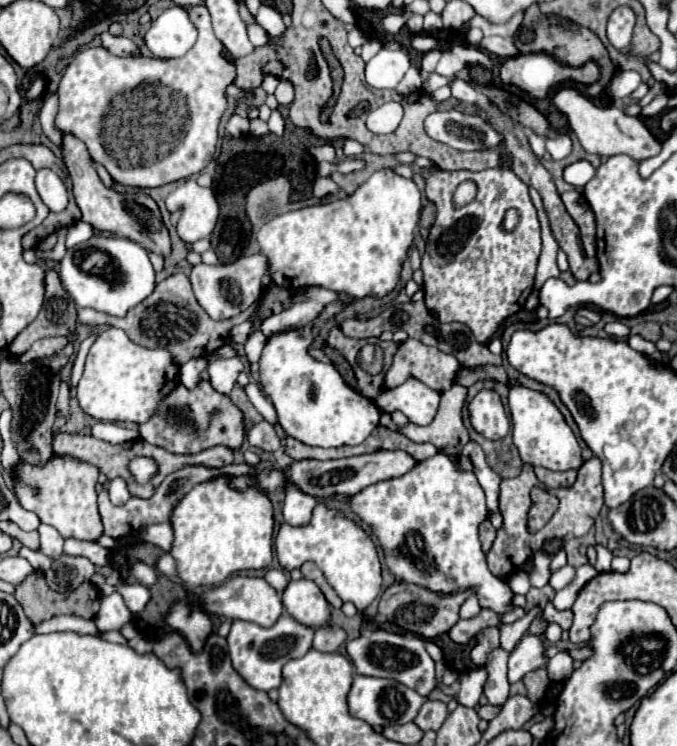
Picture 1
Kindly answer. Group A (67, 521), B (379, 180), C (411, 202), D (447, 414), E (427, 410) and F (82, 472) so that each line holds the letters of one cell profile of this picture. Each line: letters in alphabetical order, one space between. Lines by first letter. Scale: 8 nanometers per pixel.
A F
B C
D
E

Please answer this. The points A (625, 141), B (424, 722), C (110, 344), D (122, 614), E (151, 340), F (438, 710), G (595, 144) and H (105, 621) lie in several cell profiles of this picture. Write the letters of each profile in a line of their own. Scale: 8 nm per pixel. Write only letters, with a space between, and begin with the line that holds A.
A G
B F
C
D H
E

